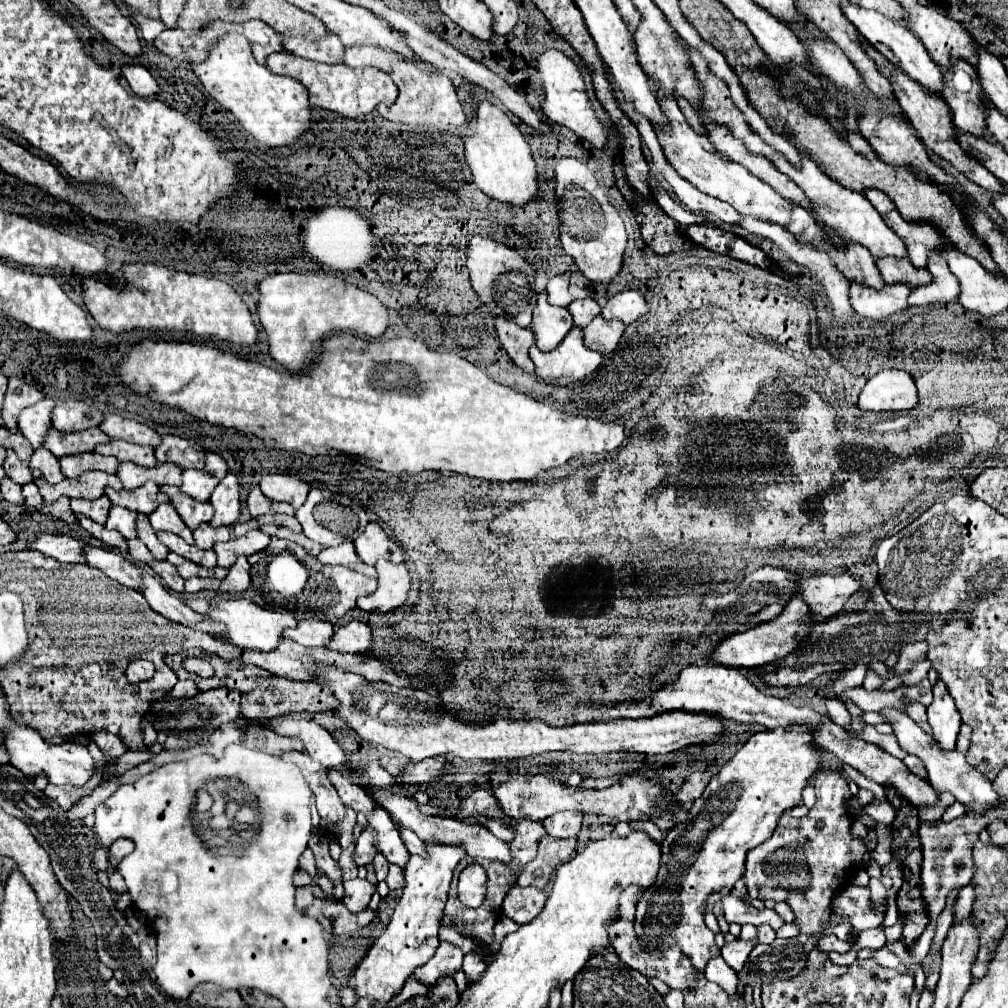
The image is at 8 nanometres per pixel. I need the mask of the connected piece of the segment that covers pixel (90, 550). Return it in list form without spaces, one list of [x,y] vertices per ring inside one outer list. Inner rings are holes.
[[[85,547],[85,555],[87,555],[87,565],[97,567],[107,577],[119,581],[121,585],[127,585],[129,589],[141,591],[141,587],[143,587],[141,577],[145,571],[141,567],[137,567],[135,563],[127,561],[119,553],[113,553],[113,551],[101,549],[101,547]]]

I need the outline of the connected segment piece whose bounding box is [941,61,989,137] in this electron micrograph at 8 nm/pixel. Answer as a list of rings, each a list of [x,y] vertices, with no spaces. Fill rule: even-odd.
[[[953,61],[953,67],[945,69],[945,89],[943,89],[941,97],[953,111],[953,121],[961,131],[971,133],[975,137],[989,137],[985,133],[985,115],[981,115],[981,111],[977,107],[977,101],[981,97],[985,97],[985,93],[981,89],[981,83],[979,83],[979,77],[977,77],[977,71],[973,65],[969,65],[967,61]],[[957,71],[963,71],[971,77],[969,91],[957,89],[957,83],[953,81]]]

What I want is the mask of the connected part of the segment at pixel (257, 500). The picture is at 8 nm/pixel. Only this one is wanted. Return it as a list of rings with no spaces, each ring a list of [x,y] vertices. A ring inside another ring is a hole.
[[[253,487],[253,491],[249,493],[247,497],[247,507],[249,507],[249,513],[251,517],[259,517],[259,515],[265,515],[265,513],[273,513],[273,501],[267,499],[259,487]]]

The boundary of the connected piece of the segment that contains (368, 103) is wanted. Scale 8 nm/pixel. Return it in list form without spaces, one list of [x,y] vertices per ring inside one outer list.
[[[273,53],[267,59],[267,67],[275,75],[287,75],[303,83],[309,91],[309,101],[313,107],[335,111],[345,119],[361,119],[363,115],[377,109],[379,103],[391,105],[397,99],[397,85],[387,73],[381,73],[373,67],[351,69],[349,65],[325,65],[311,59],[297,57],[293,53]]]

